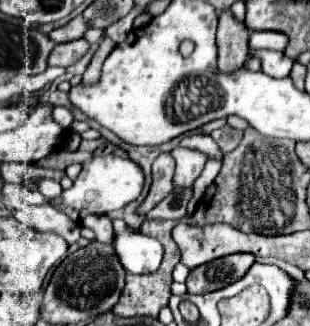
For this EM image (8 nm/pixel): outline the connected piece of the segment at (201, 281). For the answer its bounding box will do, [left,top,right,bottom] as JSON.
[186,253,254,295]

